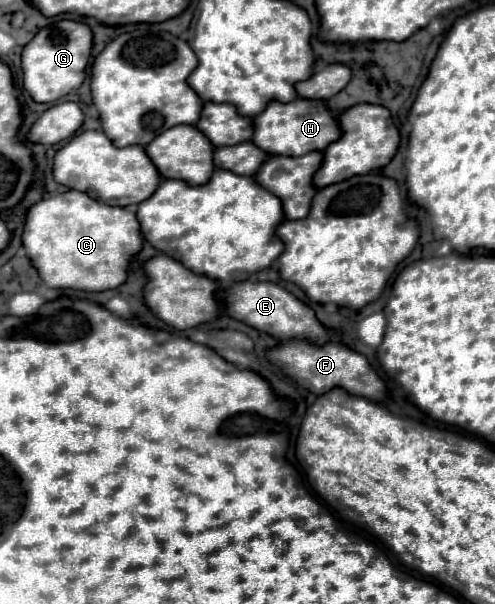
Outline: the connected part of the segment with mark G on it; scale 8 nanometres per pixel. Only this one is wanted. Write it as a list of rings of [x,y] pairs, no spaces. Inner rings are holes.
[[[58,21],[42,27],[34,39],[22,49],[22,77],[24,89],[36,103],[52,103],[72,91],[84,81],[84,71],[90,61],[92,33],[88,25],[76,21]]]

